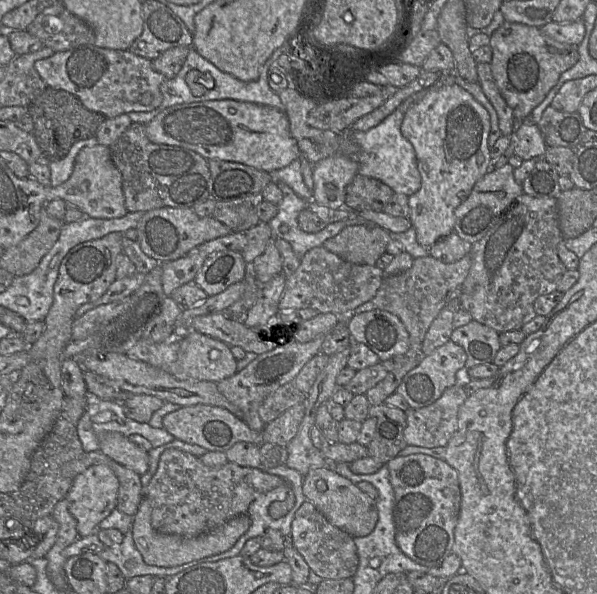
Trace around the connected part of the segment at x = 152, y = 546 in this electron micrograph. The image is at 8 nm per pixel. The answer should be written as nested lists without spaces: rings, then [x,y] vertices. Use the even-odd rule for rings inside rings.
[[[146,498],[143,499],[139,504],[136,513],[133,515],[132,533],[135,547],[141,553],[143,560],[148,565],[159,567],[183,565],[226,552],[237,543],[251,526],[250,517],[247,514],[244,514],[227,521],[220,527],[207,533],[194,537],[182,537],[157,532],[151,525],[151,512],[152,508],[150,501]]]

